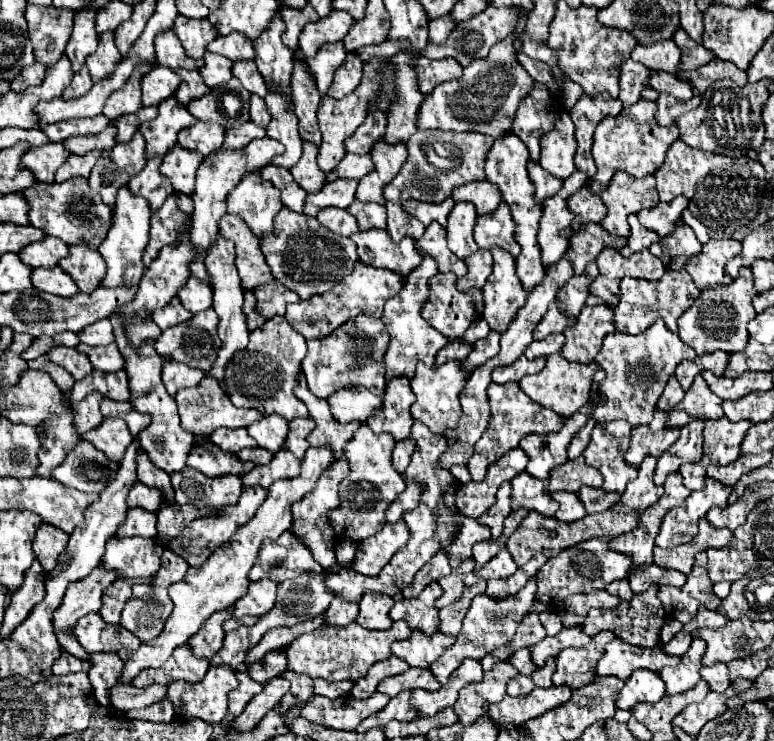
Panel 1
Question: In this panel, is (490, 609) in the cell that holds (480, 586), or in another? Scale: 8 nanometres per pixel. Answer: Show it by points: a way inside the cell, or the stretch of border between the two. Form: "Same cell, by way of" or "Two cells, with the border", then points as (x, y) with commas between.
Two cells, with the border (455, 637), (460, 633), (460, 630), (462, 629), (462, 624), (464, 618), (466, 617), (467, 609), (470, 609), (472, 600), (476, 596), (485, 593)

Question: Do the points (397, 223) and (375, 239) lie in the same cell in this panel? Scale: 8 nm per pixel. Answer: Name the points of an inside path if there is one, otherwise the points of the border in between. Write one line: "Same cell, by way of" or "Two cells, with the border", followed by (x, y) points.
Two cells, with the border (387, 229), (388, 234), (390, 234), (390, 238), (395, 243), (400, 243), (400, 240), (403, 240), (405, 238), (414, 239), (415, 241)

